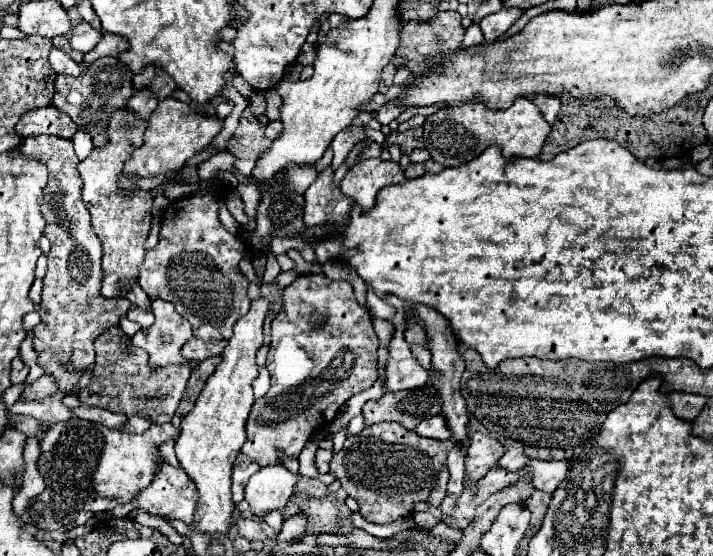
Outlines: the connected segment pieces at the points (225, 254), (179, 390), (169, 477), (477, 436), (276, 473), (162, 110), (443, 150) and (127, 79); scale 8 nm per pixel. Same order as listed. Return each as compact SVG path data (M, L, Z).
M220 192L194 194L194 196L186 196L186 198L180 198L180 200L172 202L166 208L164 218L162 218L160 242L146 252L144 264L140 268L138 284L150 296L150 300L154 300L156 296L162 296L162 300L168 300L168 302L172 302L176 306L176 312L180 316L190 320L190 324L194 328L194 334L182 346L182 356L186 360L200 362L200 360L204 360L208 356L222 354L222 350L226 348L226 344L228 344L228 340L232 336L234 322L240 316L244 316L248 312L248 308L250 308L250 298L246 294L248 280L238 268L238 262L248 254L246 254L246 248L244 248L242 240L232 236L218 220L218 212L224 206L226 206L226 200L224 200L224 196Z
M112 326L108 328L108 332L102 332L94 340L94 350L96 350L96 364L92 370L92 382L78 394L78 400L84 406L92 406L92 400L100 398L124 398L126 400L126 404L122 406L124 416L150 418L150 422L156 426L162 426L172 420L182 400L186 382L192 374L190 362L152 370L148 366L148 354L132 346L130 336L126 336L120 326Z
M164 464L156 472L154 482L148 488L144 488L136 496L134 502L124 504L124 506L116 506L112 510L112 514L116 518L122 518L122 516L128 516L134 508L142 508L148 514L158 514L162 518L178 518L178 520L184 520L186 524L192 524L194 512L196 512L196 500L198 500L198 496L196 496L196 484L192 484L192 480L188 480L188 474L182 468L172 468L170 464Z
M474 432L470 436L470 446L468 446L468 456L466 456L466 480L470 482L472 490L476 490L476 482L488 472L488 468L494 468L500 460L500 456L506 452L504 446L482 432Z
M266 466L266 468L260 468L246 484L246 502L250 504L250 512L258 518L262 518L264 514L272 512L272 510L282 510L290 496L292 496L292 488L294 484L298 482L298 476L288 472L284 466Z
M166 98L152 112L148 128L144 132L144 144L134 150L132 158L124 166L124 174L150 178L150 176L166 176L178 172L180 168L186 166L186 162L192 156L204 150L220 130L222 130L222 120L218 116L200 114L180 100Z
M516 98L506 110L492 110L480 102L440 108L424 122L424 144L432 160L442 166L460 166L480 156L488 146L498 146L504 158L536 158L550 132L550 124L532 100Z
M104 56L104 58L94 60L86 68L86 72L80 76L58 74L56 76L56 96L52 102L58 110L66 112L78 124L82 132L96 136L96 134L106 132L112 112L116 112L116 108L122 108L132 96L134 96L132 72L128 70L128 66L122 64L114 56Z

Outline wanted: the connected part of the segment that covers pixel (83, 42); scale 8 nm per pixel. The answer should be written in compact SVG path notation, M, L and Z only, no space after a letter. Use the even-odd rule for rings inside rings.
M80 22L74 30L72 30L72 36L70 36L70 44L74 50L86 54L90 52L102 38L102 32L96 32L90 28L88 22Z

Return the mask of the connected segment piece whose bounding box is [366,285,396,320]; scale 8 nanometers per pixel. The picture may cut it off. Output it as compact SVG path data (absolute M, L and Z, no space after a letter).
M369 285L367 286L366 297L370 310L375 317L389 320L395 315L396 309L375 295L372 287Z

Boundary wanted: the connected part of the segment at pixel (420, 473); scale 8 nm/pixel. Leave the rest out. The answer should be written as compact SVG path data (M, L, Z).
M396 422L372 424L360 434L346 438L344 448L330 460L330 472L342 482L348 496L358 502L364 520L372 524L390 524L412 516L414 504L430 498L452 446L456 446L452 438L444 442L422 438Z

